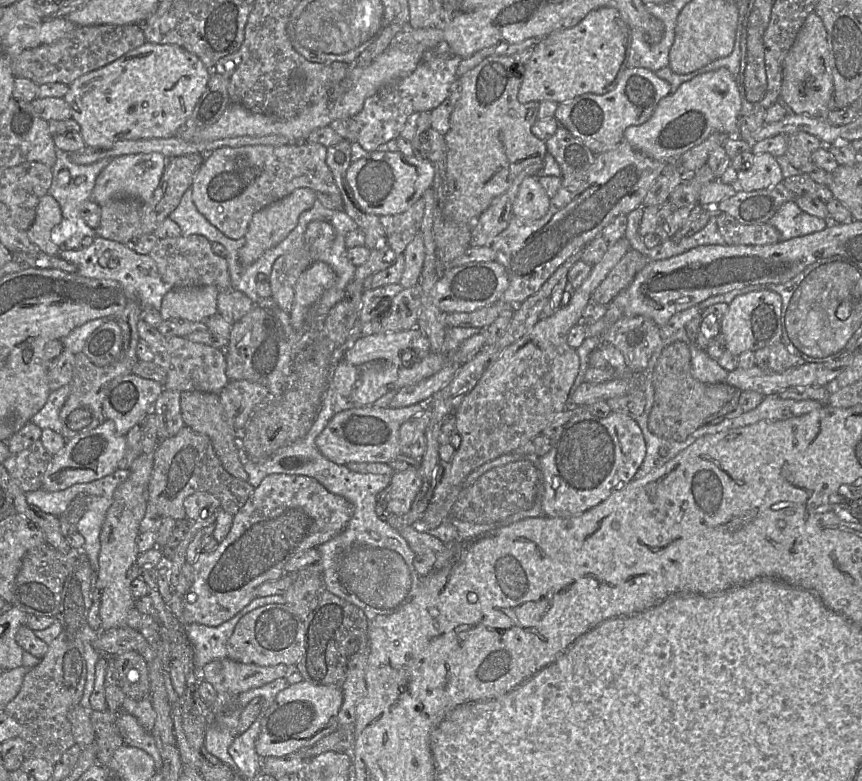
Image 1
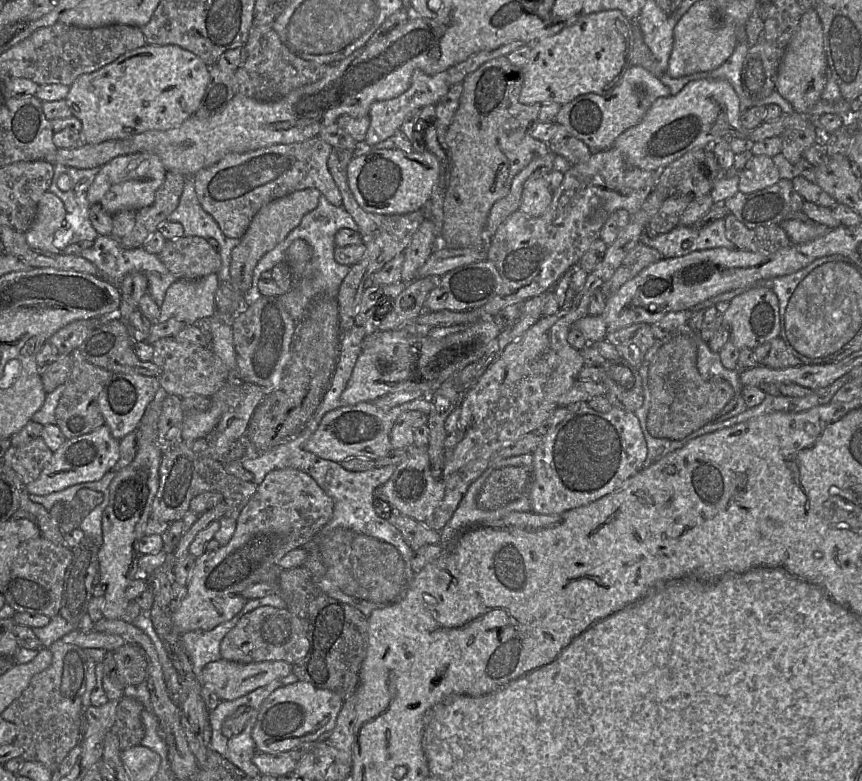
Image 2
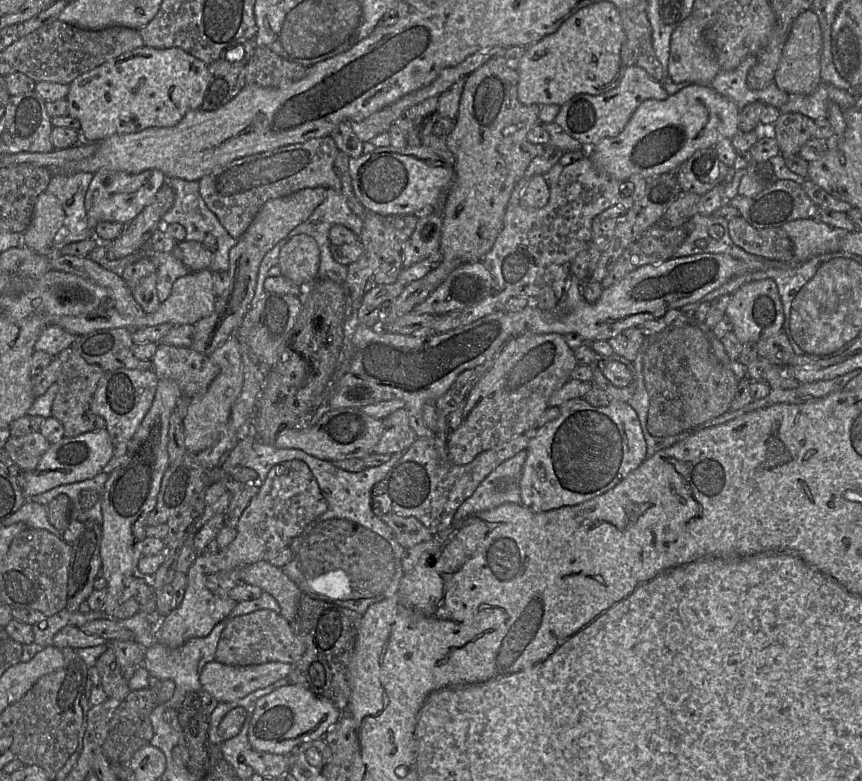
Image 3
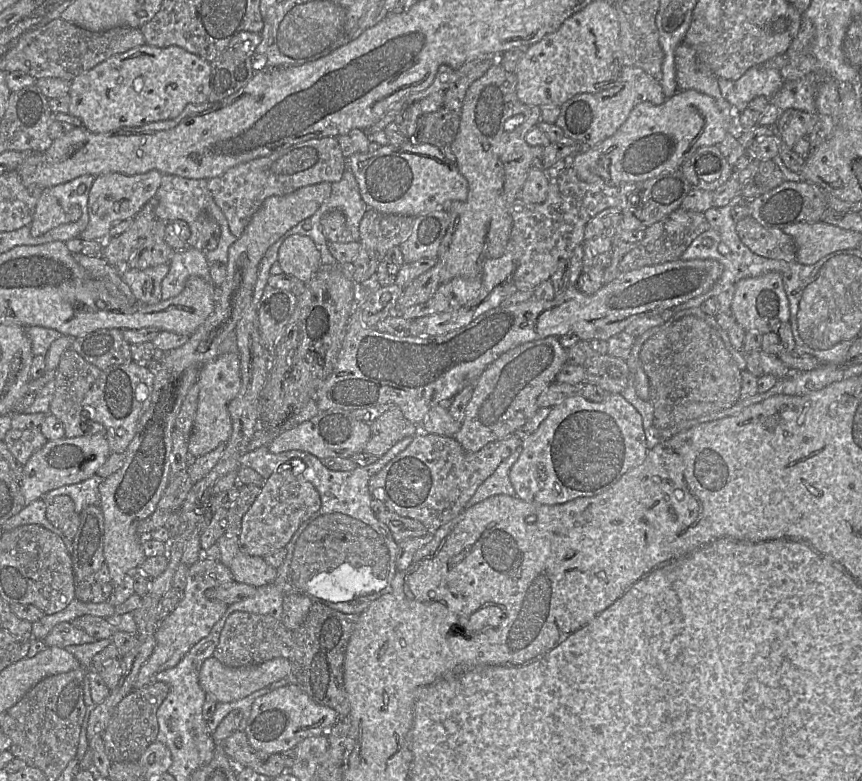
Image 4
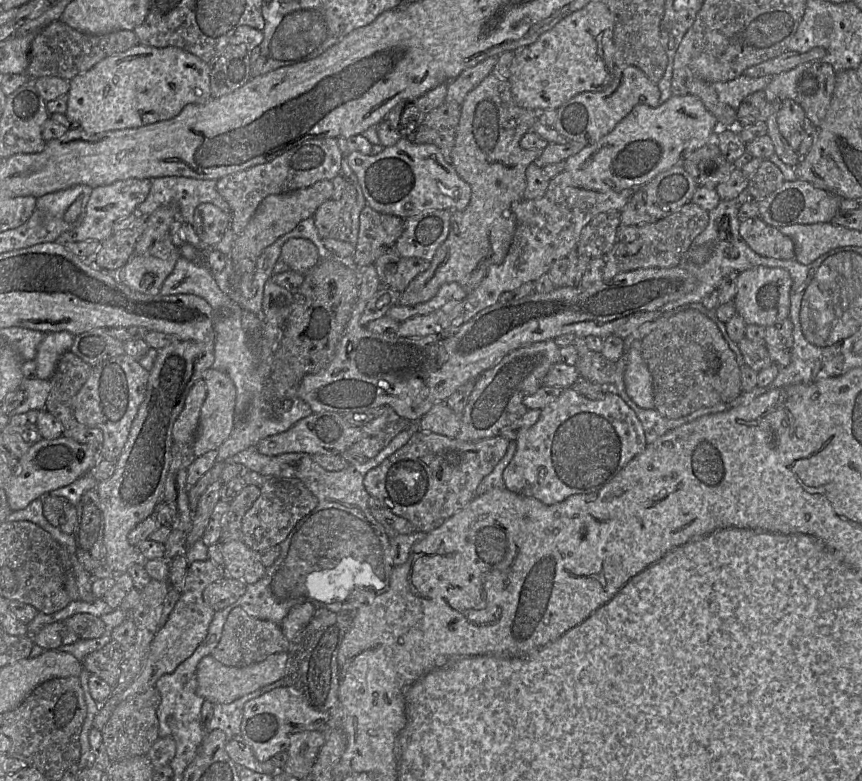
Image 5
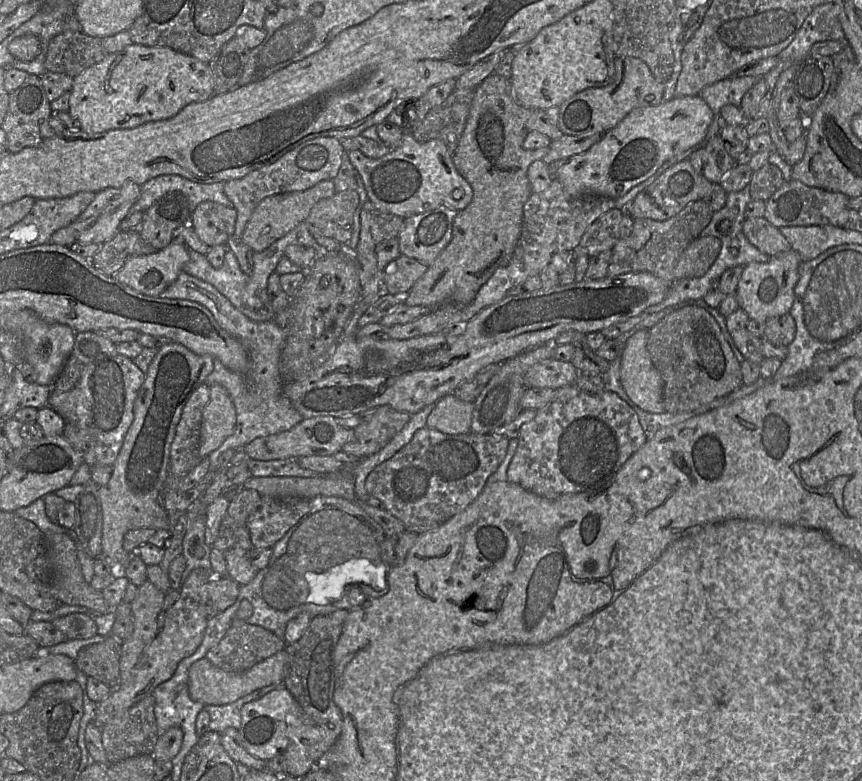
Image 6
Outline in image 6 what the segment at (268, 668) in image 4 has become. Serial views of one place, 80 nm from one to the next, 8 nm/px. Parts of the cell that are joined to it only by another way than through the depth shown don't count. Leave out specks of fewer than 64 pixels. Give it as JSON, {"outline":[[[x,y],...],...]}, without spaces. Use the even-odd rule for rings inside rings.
{"outline":[[[281,650],[243,672],[223,670],[206,656],[196,661],[189,669],[188,690],[191,699],[205,705],[226,705],[275,683],[282,683],[287,660],[286,650]]]}

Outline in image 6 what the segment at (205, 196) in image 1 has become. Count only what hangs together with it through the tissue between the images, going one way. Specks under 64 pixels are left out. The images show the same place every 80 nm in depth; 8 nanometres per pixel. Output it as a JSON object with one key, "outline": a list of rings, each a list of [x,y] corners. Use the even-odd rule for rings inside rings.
{"outline":[[[335,137],[306,141],[275,163],[253,170],[242,178],[225,182],[224,192],[237,211],[233,235],[241,237],[256,206],[266,197],[307,190],[321,181],[333,180],[341,167],[345,150]]]}

